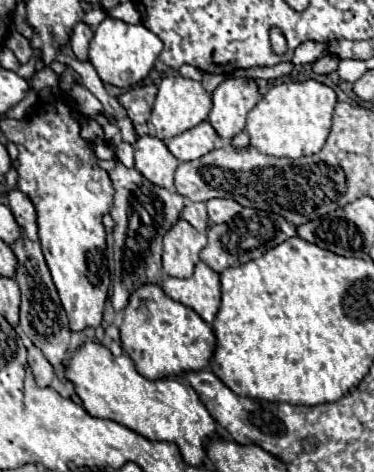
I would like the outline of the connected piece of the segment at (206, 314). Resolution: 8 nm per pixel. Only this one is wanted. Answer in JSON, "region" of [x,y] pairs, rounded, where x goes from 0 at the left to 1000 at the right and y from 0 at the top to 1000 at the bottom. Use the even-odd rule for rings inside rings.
{"region":[[[545,555],[524,559],[508,589],[481,593],[449,585],[433,602],[433,614],[460,636],[513,653],[556,686],[567,686],[567,678],[578,674],[578,661],[588,653],[588,585]]]}

